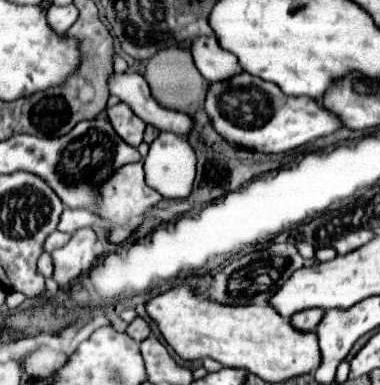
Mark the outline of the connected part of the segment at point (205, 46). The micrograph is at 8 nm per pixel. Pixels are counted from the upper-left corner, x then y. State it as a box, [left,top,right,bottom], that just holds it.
[191,37,241,81]

